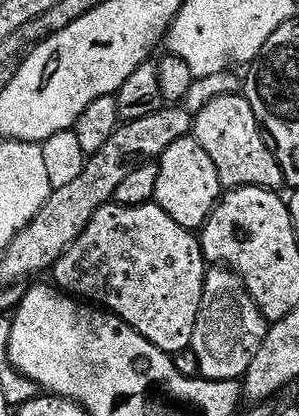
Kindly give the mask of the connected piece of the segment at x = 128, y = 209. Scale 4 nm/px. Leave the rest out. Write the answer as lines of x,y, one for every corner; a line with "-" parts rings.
101,206
86,224
75,244
53,264
52,281
58,290
80,296
124,320
155,348
170,356
190,349
193,345
195,320
199,316
199,300
203,300
203,284
207,273
207,259
201,250
201,239
196,233
171,220
163,208
148,206

